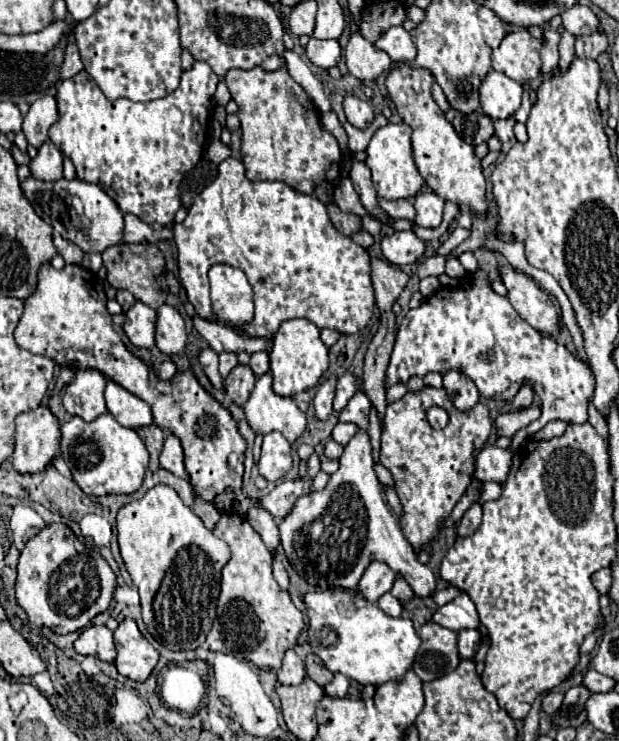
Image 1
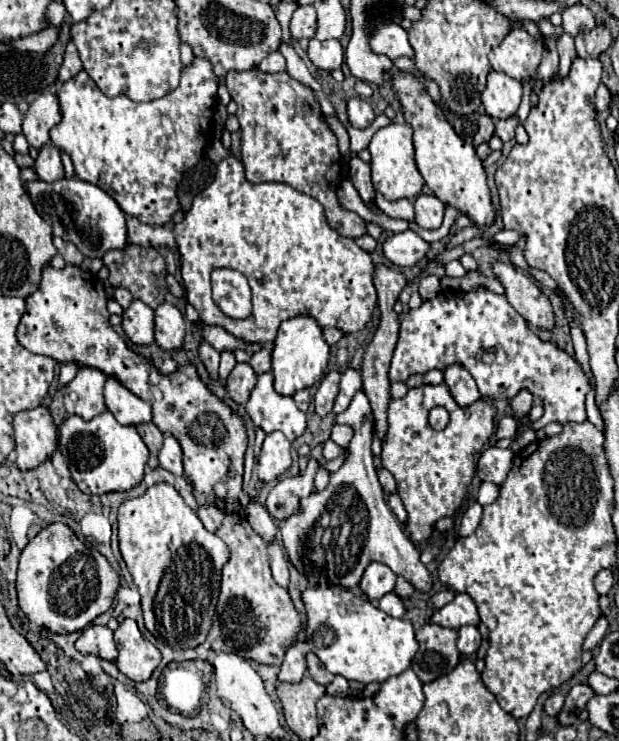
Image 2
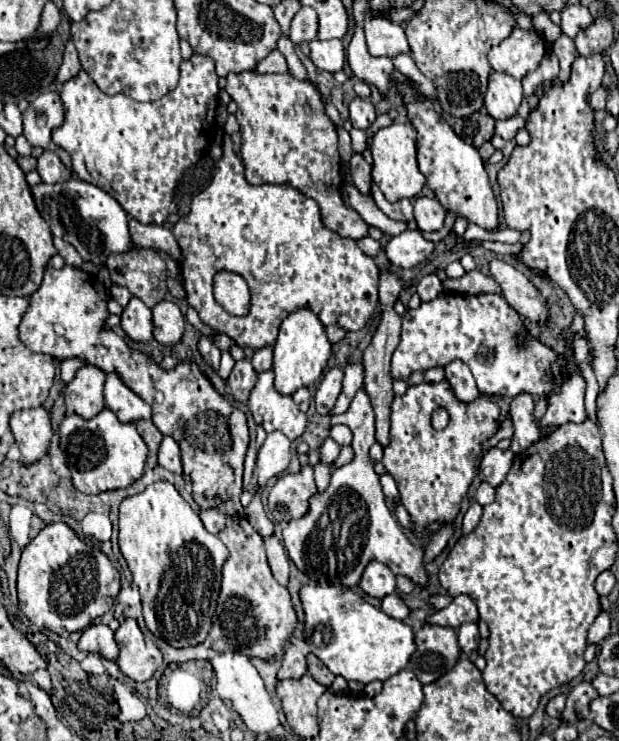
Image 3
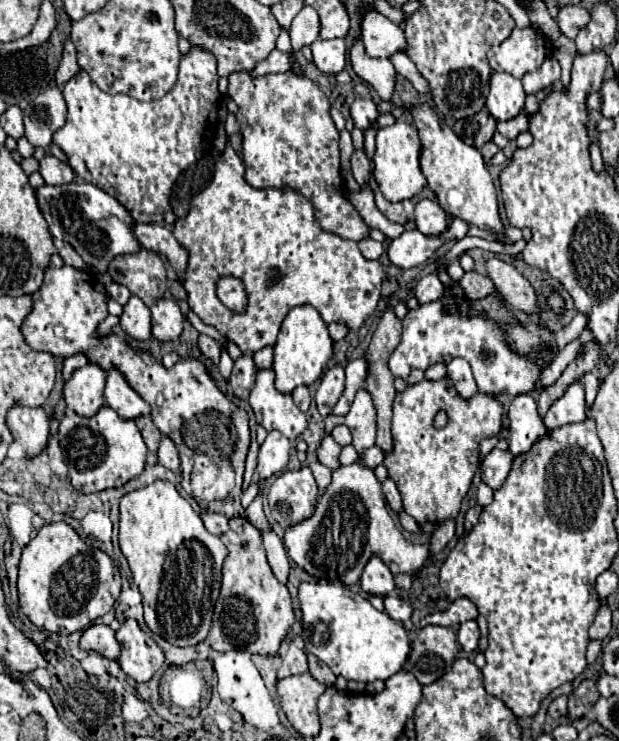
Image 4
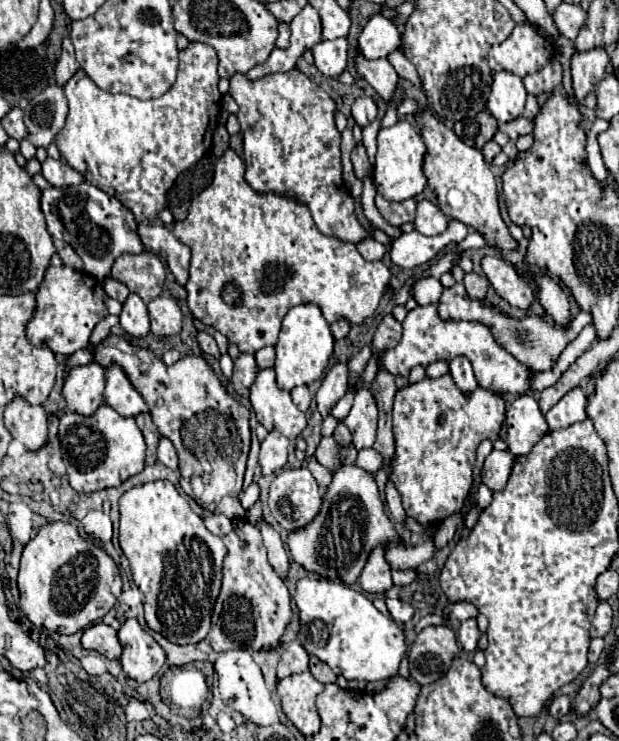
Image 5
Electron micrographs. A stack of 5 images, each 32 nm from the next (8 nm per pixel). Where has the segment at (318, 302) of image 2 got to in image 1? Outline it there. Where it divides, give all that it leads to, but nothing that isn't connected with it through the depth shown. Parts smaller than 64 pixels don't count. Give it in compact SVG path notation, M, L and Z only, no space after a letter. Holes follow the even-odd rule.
M226 158L218 166L218 170L220 172L216 180L196 196L186 220L174 226L174 242L178 250L178 276L194 310L202 318L212 320L208 268L212 264L224 262L232 264L234 268L240 268L254 288L254 322L246 324L242 330L236 332L244 332L250 338L272 338L280 322L290 318L306 318L320 330L332 328L340 334L360 332L372 318L374 310L374 288L370 282L368 252L334 228L328 216L328 208L316 196L294 192L284 182L248 180L244 176L242 162L234 158Z

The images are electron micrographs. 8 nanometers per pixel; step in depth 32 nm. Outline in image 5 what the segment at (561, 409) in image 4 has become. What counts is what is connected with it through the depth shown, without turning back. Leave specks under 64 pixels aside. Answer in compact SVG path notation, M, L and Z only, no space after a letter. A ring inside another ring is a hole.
M580 386L572 388L566 396L562 396L558 400L558 404L554 404L550 408L550 416L546 416L546 424L550 430L558 430L558 428L566 428L574 422L582 422L586 420L586 402L584 402L584 392Z

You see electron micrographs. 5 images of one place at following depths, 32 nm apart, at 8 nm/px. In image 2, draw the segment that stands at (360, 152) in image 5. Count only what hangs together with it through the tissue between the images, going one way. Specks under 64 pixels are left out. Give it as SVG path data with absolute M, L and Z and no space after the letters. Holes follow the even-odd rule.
M352 156L350 160L350 180L354 184L354 188L358 190L358 194L362 196L364 204L374 204L374 196L376 196L376 190L372 186L372 180L370 180L370 168L368 168L368 162L360 160L358 156Z

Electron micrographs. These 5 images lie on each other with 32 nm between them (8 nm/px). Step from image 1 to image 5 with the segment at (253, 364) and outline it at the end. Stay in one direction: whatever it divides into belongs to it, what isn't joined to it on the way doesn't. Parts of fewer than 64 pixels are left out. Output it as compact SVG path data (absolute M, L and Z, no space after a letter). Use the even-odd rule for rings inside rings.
M264 346L254 354L258 368L272 368L274 366L274 346Z

